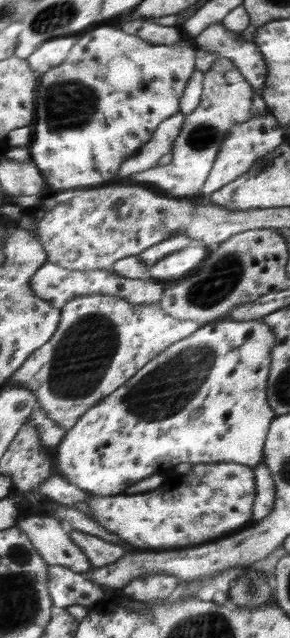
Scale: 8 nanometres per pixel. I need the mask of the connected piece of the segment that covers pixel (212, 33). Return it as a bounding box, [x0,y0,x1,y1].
[195,23,269,94]

